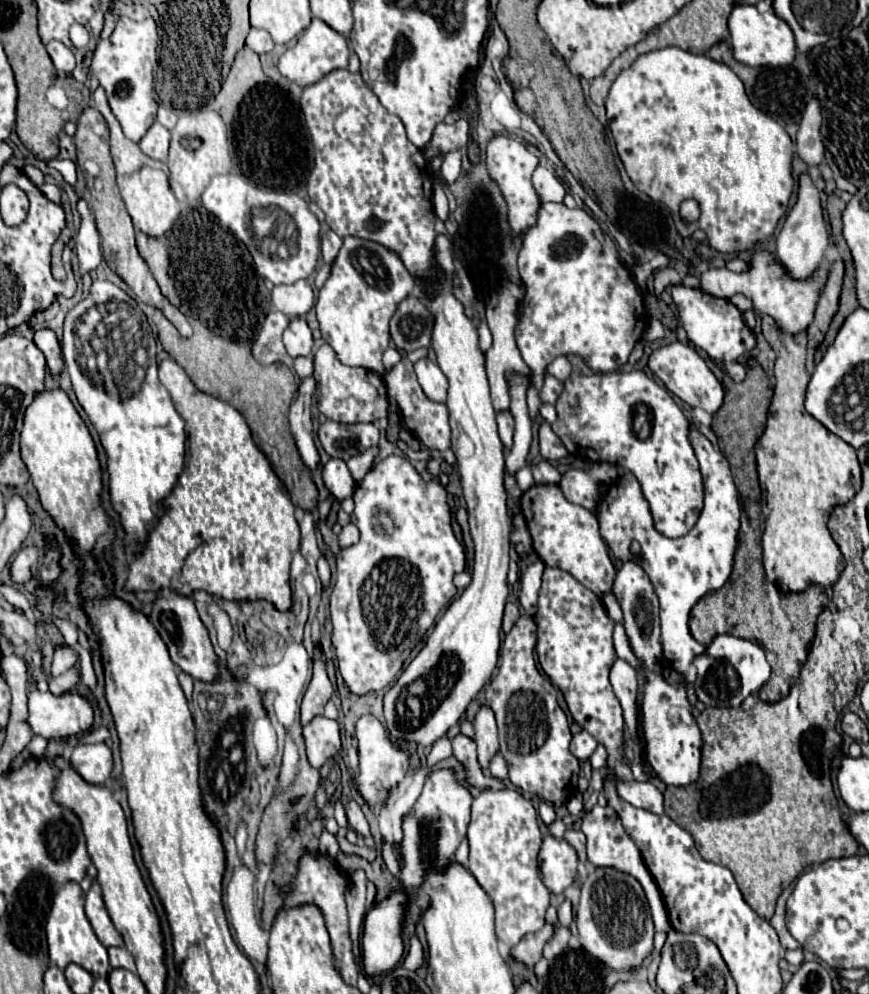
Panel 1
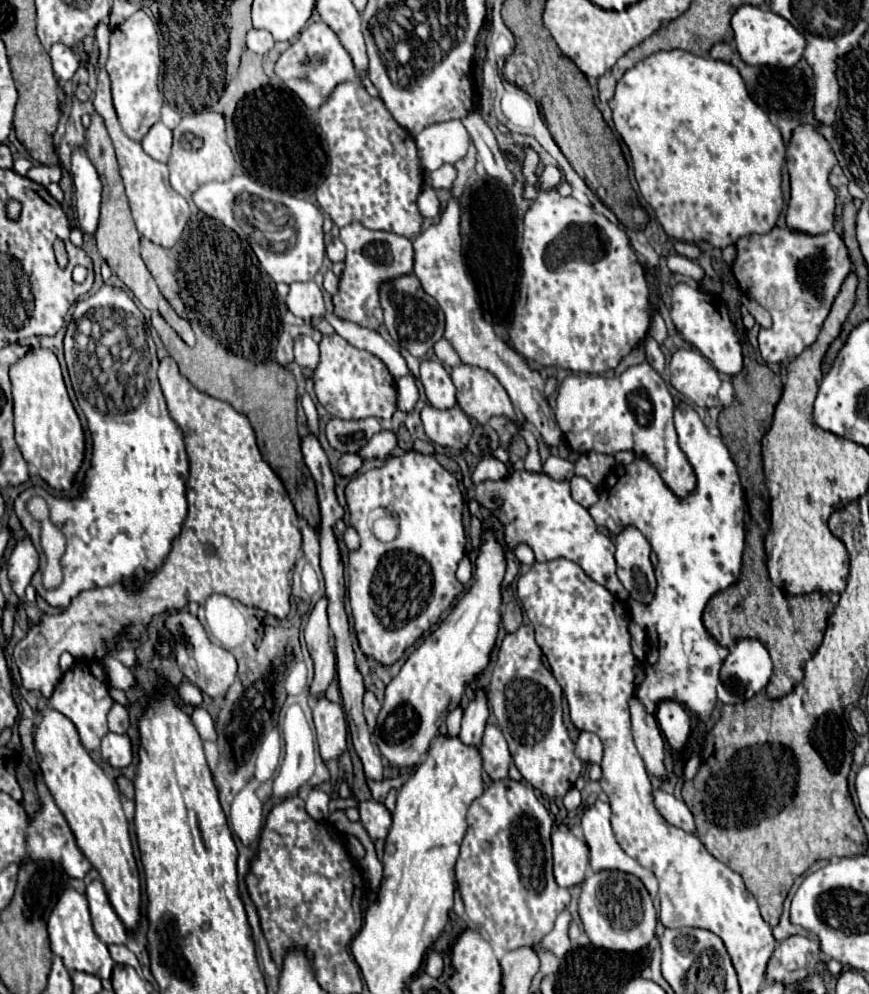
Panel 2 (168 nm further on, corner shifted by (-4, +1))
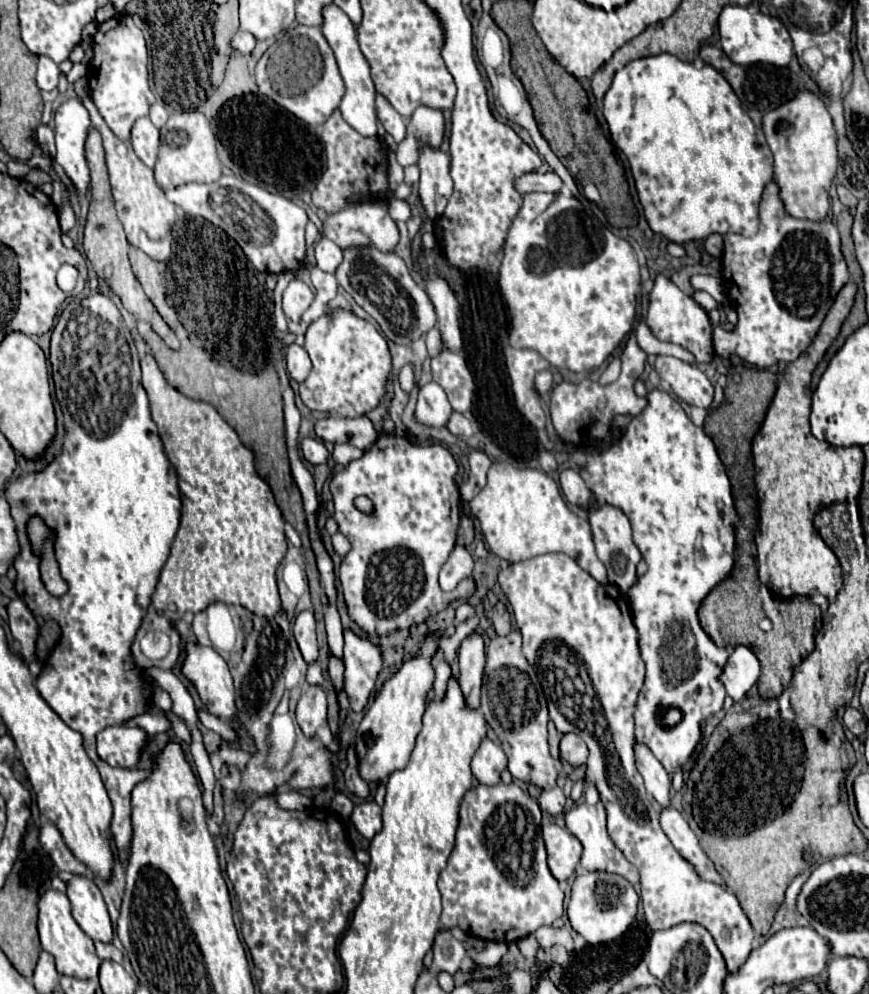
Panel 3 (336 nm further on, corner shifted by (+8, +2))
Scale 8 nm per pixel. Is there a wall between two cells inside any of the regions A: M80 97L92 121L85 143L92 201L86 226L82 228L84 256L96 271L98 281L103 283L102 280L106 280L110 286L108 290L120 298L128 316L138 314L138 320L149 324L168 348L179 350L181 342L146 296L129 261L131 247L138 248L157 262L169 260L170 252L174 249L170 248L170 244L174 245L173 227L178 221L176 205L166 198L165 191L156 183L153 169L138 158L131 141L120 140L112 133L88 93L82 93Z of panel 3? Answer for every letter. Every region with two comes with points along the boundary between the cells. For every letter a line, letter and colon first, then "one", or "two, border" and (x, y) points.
A: two, border (92, 127), (102, 140), (112, 202), (127, 242), (131, 246)

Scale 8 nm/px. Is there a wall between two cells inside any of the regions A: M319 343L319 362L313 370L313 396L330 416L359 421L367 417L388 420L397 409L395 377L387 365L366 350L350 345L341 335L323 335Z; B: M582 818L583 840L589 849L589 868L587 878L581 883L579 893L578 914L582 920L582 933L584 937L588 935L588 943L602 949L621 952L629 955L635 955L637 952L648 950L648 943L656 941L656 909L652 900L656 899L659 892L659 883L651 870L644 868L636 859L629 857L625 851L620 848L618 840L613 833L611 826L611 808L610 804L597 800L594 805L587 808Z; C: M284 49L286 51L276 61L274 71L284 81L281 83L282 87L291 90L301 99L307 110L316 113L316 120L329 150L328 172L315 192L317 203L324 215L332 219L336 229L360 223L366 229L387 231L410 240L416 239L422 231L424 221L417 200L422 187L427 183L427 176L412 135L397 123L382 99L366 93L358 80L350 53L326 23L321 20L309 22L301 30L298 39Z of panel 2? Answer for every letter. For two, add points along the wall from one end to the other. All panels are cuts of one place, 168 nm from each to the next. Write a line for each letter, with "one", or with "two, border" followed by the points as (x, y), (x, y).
A: one
B: two, border (590, 873), (602, 869), (616, 869), (629, 872), (643, 884), (652, 899)
C: two, border (357, 79), (340, 82), (317, 109), (317, 112)

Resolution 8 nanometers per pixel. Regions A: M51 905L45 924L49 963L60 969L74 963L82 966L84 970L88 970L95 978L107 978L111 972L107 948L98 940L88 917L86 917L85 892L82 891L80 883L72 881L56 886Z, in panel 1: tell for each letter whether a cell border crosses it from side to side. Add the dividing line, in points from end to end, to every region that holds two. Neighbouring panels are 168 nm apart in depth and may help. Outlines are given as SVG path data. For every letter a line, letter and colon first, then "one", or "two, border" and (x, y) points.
A: one

